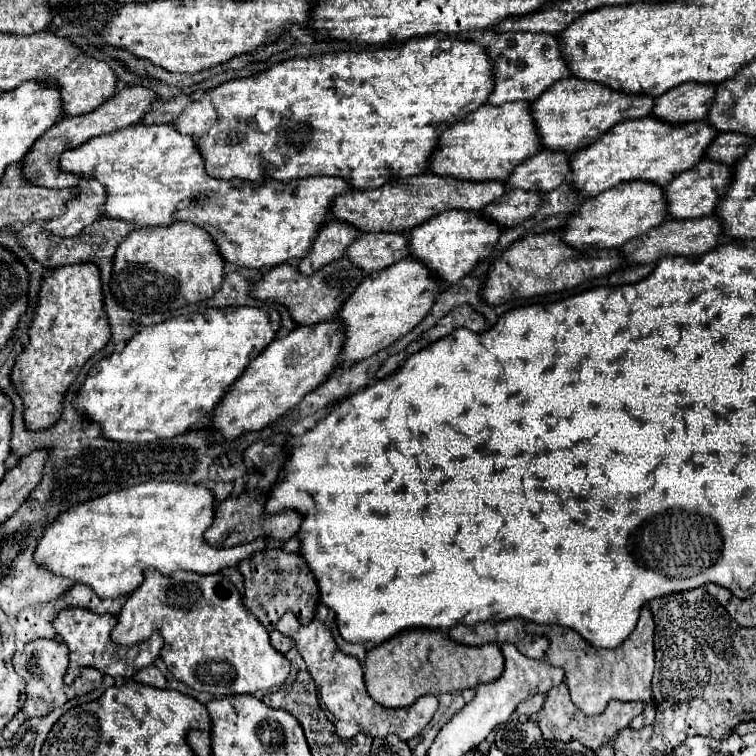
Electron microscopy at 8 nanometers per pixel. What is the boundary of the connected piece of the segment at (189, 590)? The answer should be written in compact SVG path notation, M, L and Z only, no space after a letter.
M148 569L144 573L144 583L128 597L126 605L122 607L118 623L112 629L112 639L120 645L134 645L148 639L152 631L160 631L164 637L160 657L168 671L194 691L204 691L214 697L270 691L272 687L280 687L290 673L290 661L270 645L264 625L244 607L238 589L220 573L202 575L178 571L172 577L162 577L156 569Z

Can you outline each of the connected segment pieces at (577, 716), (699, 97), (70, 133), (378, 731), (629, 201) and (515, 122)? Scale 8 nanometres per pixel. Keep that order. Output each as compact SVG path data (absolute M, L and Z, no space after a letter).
M560 683L558 687L550 689L548 695L546 695L546 701L542 705L542 709L538 713L534 713L530 717L530 721L534 721L540 729L542 729L542 735L550 741L580 741L586 749L600 749L604 747L606 743L610 743L616 733L624 727L630 725L630 721L642 713L642 703L620 703L620 701L610 701L608 707L604 709L604 713L596 715L596 717L586 717L582 715L574 703L570 701L570 693L568 693L568 687L564 683Z
M684 83L658 97L652 115L672 123L700 121L706 119L712 103L714 103L714 85Z
M132 85L132 87L126 87L126 89L118 91L116 95L112 95L106 103L102 103L100 107L96 107L90 113L78 115L78 117L64 117L62 121L58 121L58 125L50 127L38 139L38 145L34 145L34 149L22 161L22 167L24 167L26 177L32 183L42 185L42 187L60 187L60 189L64 189L64 187L76 187L82 181L82 177L76 175L76 173L62 171L60 169L60 155L66 149L72 149L72 147L78 147L82 143L90 141L92 137L98 137L98 135L104 135L104 133L112 133L112 131L124 129L128 125L140 123L142 117L152 109L152 103L156 99L158 97L156 97L156 93L152 89L142 87L142 85Z
M286 613L278 621L278 631L282 635L294 639L296 649L304 657L308 671L310 671L312 679L316 681L324 714L336 725L336 733L342 739L352 739L358 733L364 733L370 737L386 737L386 735L394 733L402 741L408 741L412 737L418 737L420 731L428 725L428 721L436 713L438 699L434 695L424 695L414 705L402 707L402 709L388 709L388 707L378 705L374 699L370 699L370 695L366 693L366 687L364 687L361 663L358 663L358 659L338 651L334 637L324 623L312 619L308 625L300 625L292 613Z
M626 181L614 189L586 199L576 213L568 219L562 239L572 247L622 247L626 241L646 233L650 227L656 227L668 219L668 201L664 189L646 181Z
M514 101L498 107L484 105L442 133L440 145L430 163L430 171L466 177L466 181L506 181L516 165L540 149L542 141L530 101Z

